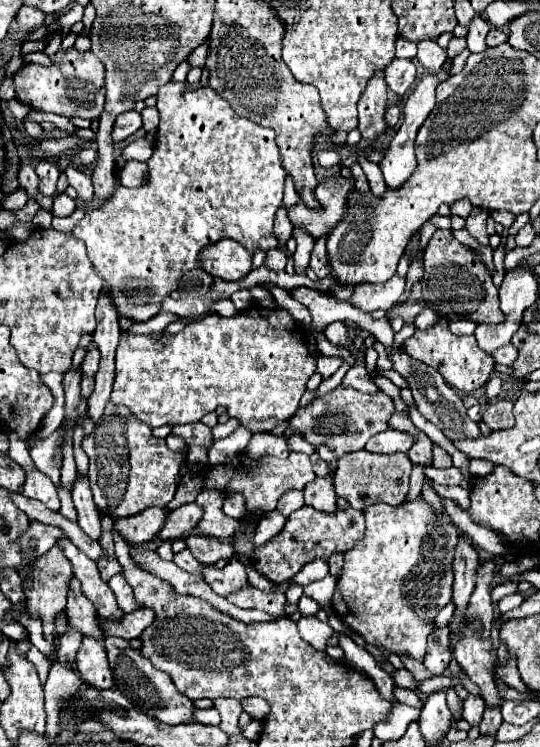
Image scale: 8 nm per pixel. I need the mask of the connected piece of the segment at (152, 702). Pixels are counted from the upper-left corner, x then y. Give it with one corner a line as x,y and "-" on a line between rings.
106,637
104,643
106,643
106,651
108,651
108,661
110,661
110,667
114,673
116,689
120,689
140,711
144,711
150,717
156,717
158,721
162,721
166,725
178,725
182,721
192,721
192,713
196,709
194,709
192,701
186,699
186,695
182,695
176,689
170,675
152,667
150,659
146,659
140,651
132,649
126,639

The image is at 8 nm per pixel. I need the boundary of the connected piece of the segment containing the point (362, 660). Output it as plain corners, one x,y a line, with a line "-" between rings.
340,635
340,647
342,647
344,655
346,655
346,663
350,663
354,669
358,669
358,671
362,671
364,675
368,675
368,677
376,683
380,695
382,695
384,699
388,699
390,703
394,703
394,701
396,701
394,695
392,695
394,681
392,681
392,677
374,661
374,657
372,657
366,649
358,647
358,645
356,645
350,637
346,637
346,635

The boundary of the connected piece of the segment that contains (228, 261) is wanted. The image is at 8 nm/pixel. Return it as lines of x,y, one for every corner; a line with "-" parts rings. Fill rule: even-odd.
222,239
202,251
202,267
224,281
238,281
252,271
252,253
232,239

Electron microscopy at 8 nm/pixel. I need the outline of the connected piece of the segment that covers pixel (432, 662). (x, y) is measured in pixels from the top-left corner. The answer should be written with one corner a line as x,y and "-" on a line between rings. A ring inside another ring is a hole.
442,627
436,629
434,635
430,635
428,639
428,653
424,659
424,665
428,671
432,671
434,675
440,675
448,663
452,659
452,649
450,649
450,629

